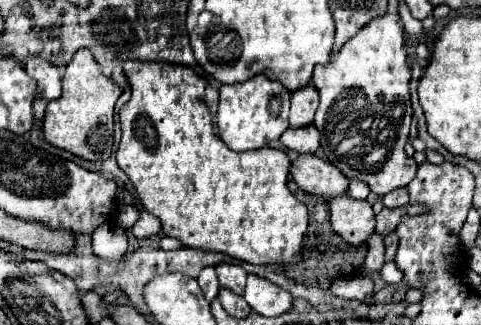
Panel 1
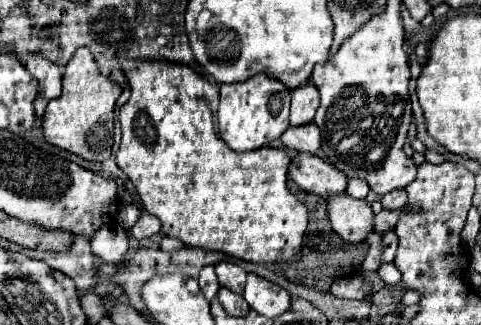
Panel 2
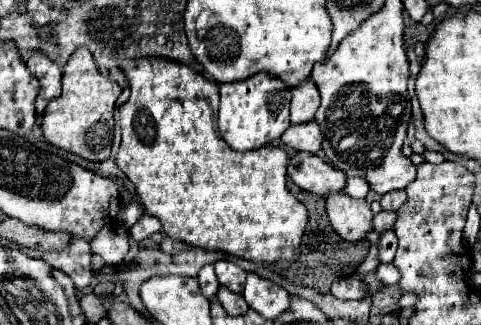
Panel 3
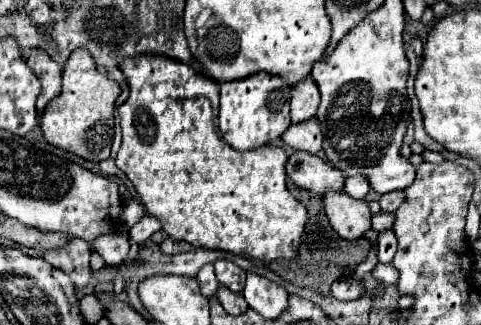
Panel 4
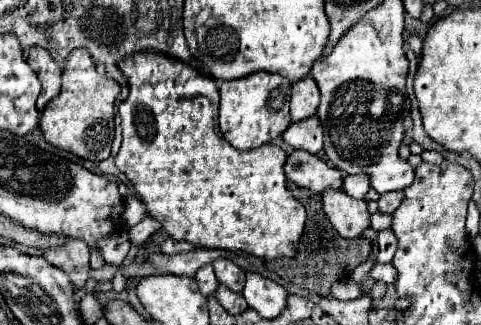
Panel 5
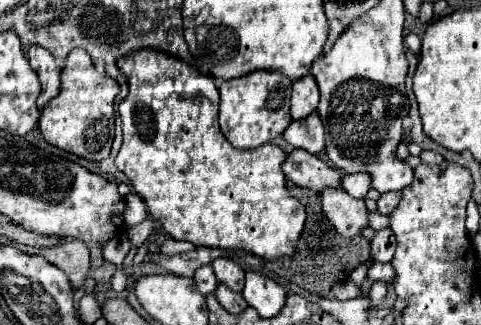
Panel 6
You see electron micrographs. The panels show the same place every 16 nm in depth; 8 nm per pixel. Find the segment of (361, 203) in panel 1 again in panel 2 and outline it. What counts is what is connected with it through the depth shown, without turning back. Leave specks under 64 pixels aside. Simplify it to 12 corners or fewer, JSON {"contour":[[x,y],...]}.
{"contour":[[328,200],[332,230],[350,244],[374,232],[366,200]]}

